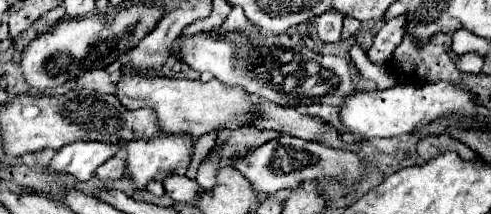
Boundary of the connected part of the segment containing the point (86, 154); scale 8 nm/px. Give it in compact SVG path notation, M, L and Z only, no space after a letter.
M98 141L70 143L70 145L64 145L64 149L60 149L52 157L46 171L66 173L76 177L78 181L88 181L98 169L98 165L110 159L116 151L118 151L118 145L108 145Z

